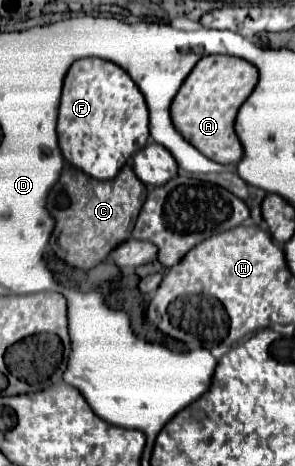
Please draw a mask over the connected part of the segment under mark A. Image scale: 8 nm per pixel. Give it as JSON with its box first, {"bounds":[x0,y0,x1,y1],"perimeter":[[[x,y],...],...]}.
{"bounds":[171,55,257,163],"perimeter":[[[209,55],[203,57],[189,77],[183,81],[181,89],[171,103],[171,119],[175,129],[189,141],[197,151],[217,163],[239,163],[243,157],[243,147],[235,135],[233,123],[239,107],[251,95],[257,85],[257,69],[239,57],[229,55]]]}

